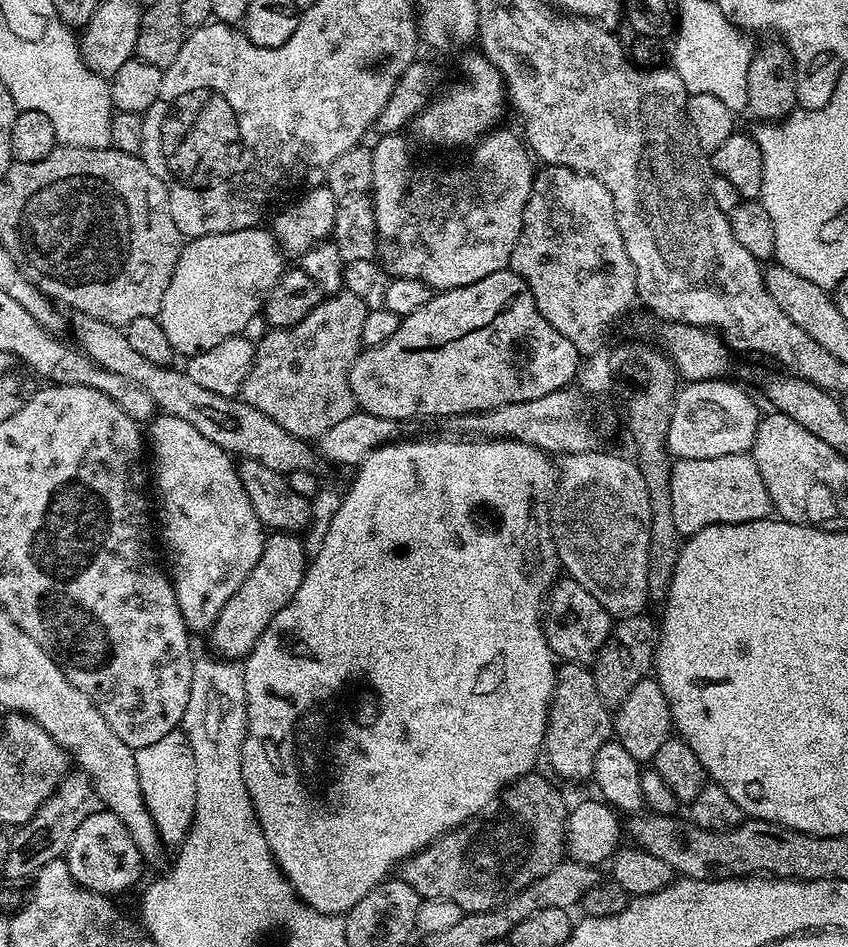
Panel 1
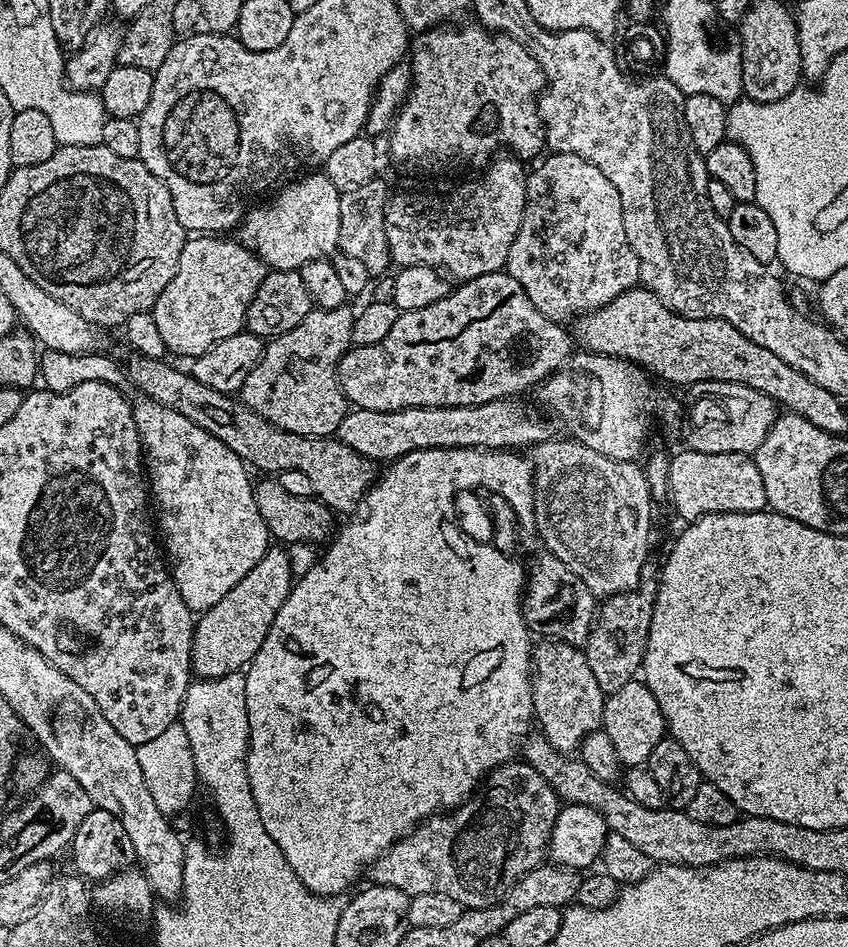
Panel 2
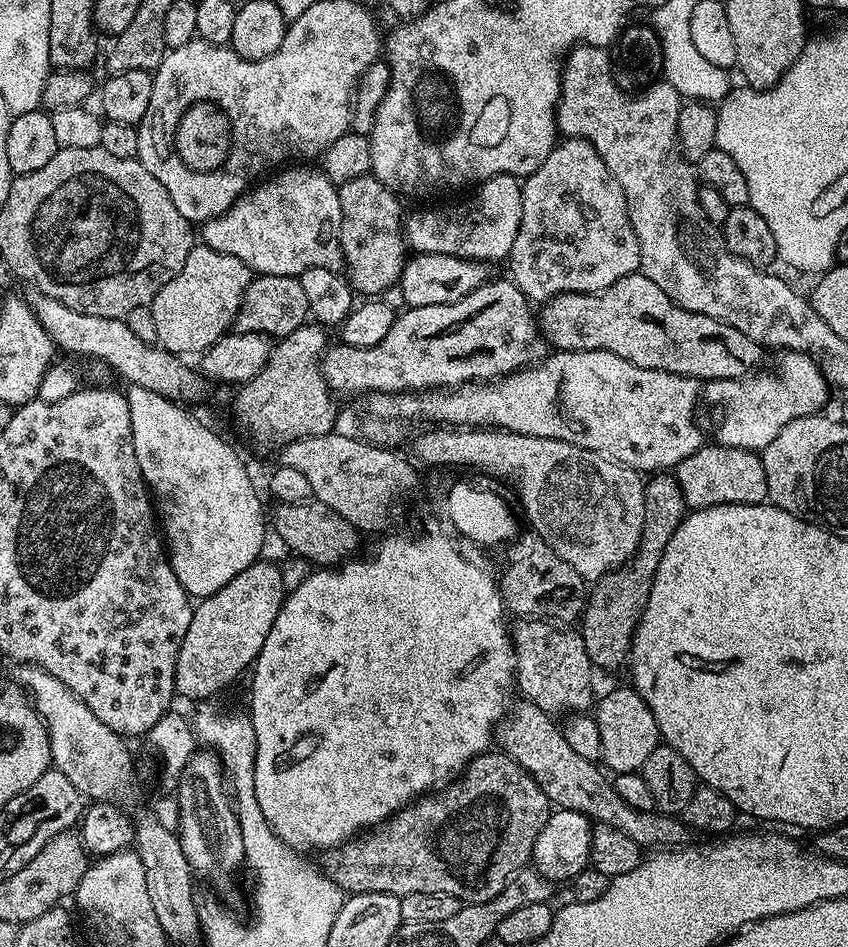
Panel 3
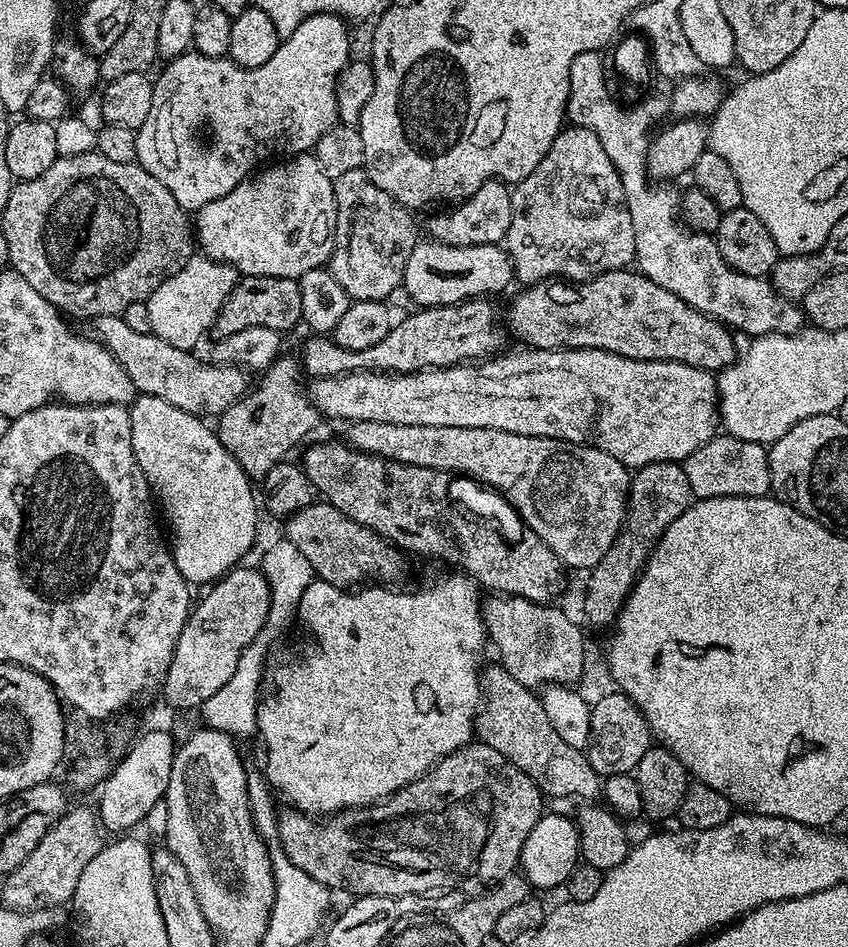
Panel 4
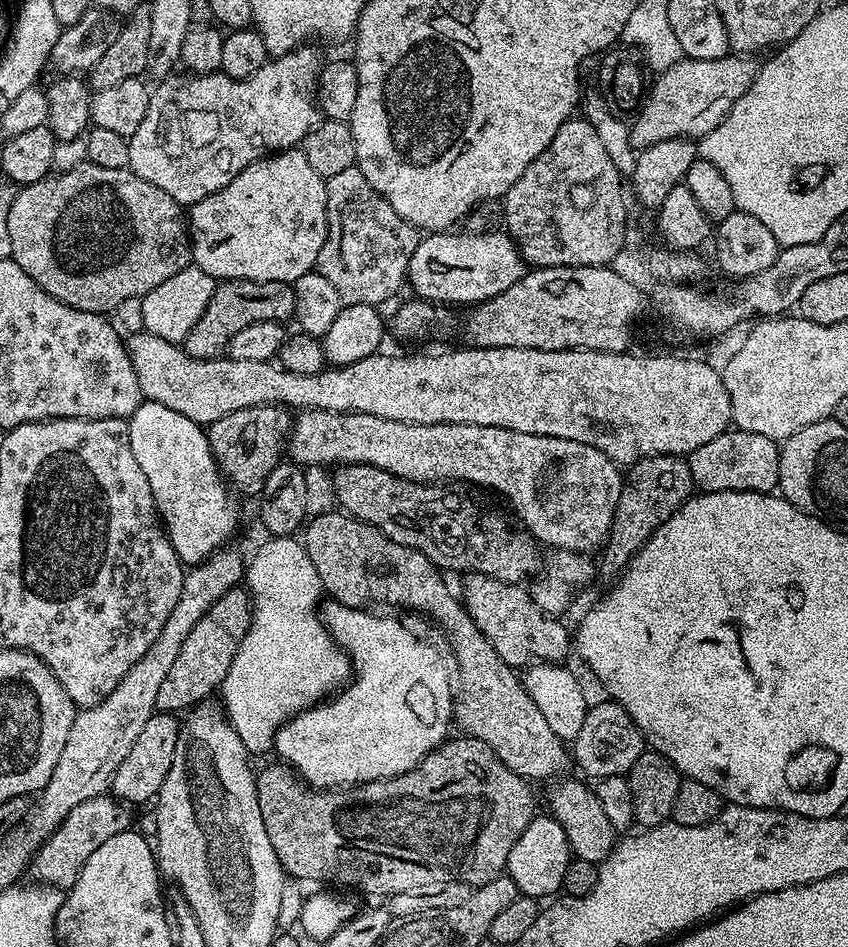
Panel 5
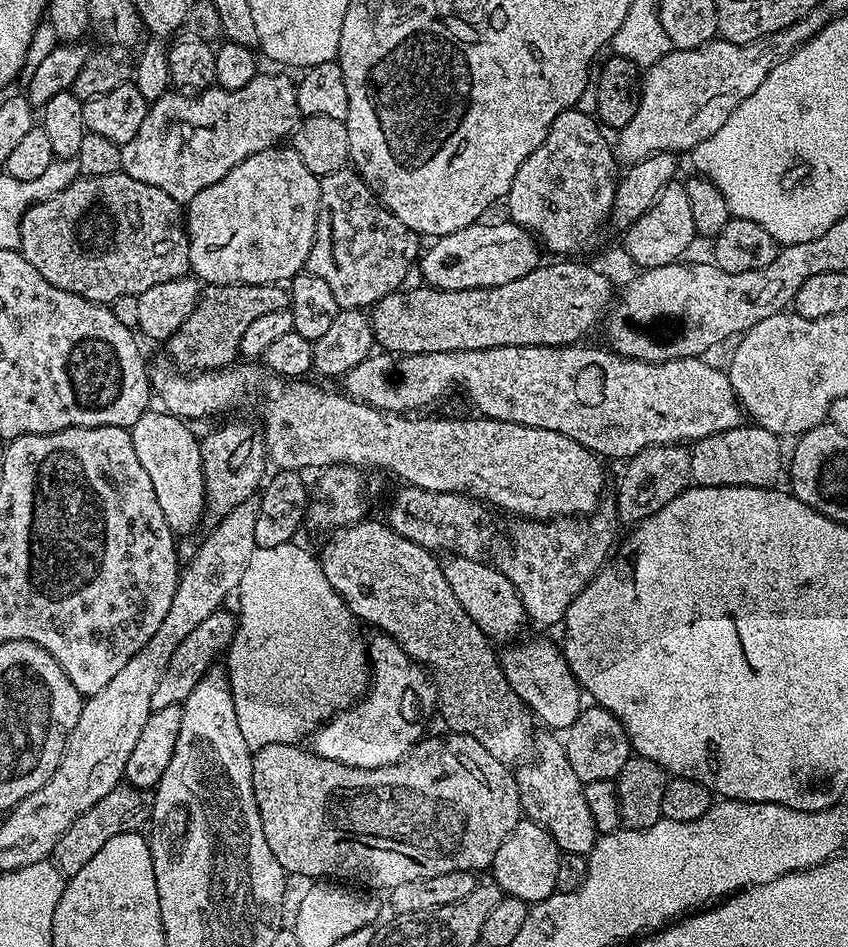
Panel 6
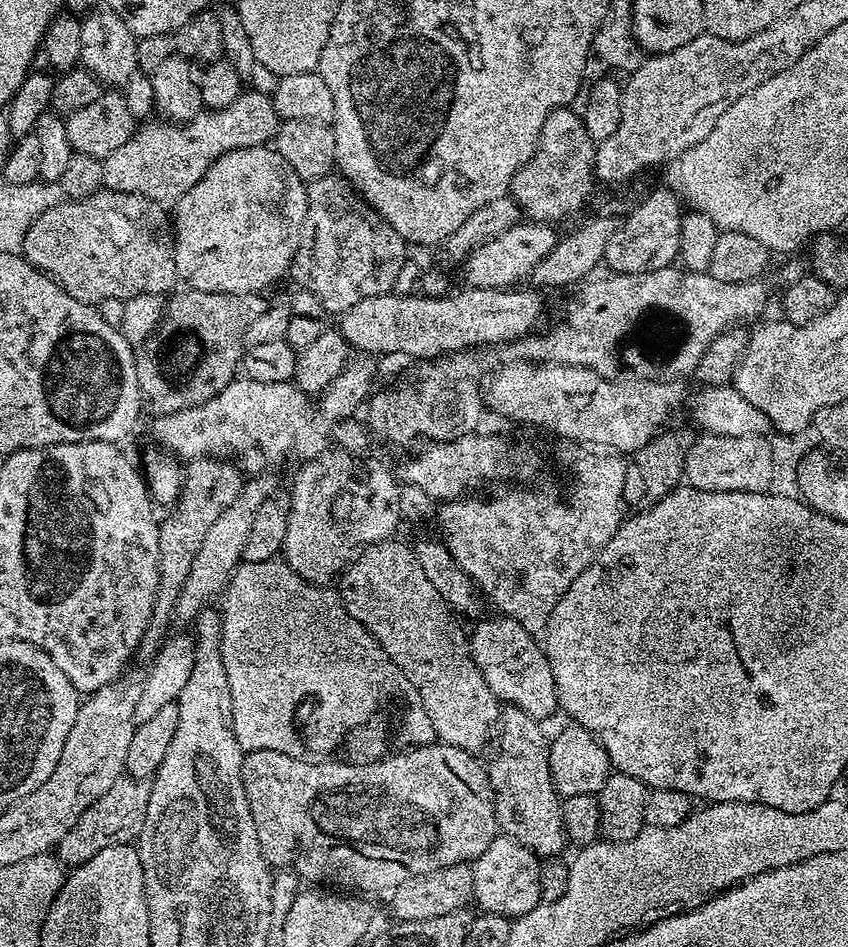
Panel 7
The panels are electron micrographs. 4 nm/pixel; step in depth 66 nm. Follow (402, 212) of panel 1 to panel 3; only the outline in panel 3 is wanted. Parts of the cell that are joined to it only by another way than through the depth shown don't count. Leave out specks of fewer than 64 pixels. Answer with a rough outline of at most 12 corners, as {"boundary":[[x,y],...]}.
{"boundary":[[492,176],[469,200],[407,213],[413,253],[507,261],[521,181]]}

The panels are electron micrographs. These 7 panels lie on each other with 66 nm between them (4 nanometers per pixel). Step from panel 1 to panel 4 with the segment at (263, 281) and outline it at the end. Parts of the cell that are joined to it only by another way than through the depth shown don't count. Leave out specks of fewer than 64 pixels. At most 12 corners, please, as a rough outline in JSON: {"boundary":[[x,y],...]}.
{"boundary":[[194,254],[146,301],[153,336],[192,352],[238,279]]}

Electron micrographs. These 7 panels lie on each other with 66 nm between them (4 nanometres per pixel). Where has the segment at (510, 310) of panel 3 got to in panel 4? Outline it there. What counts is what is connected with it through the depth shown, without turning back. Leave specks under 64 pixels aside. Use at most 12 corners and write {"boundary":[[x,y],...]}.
{"boundary":[[488,298],[420,308],[370,350],[312,334],[309,377],[421,372],[505,347]]}

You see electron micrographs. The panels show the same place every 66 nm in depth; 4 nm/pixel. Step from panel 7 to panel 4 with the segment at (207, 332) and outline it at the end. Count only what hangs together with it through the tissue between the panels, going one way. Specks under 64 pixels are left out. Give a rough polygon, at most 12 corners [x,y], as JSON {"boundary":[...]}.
{"boundary":[[237,279],[217,337],[246,326],[287,334],[302,321],[299,279]]}

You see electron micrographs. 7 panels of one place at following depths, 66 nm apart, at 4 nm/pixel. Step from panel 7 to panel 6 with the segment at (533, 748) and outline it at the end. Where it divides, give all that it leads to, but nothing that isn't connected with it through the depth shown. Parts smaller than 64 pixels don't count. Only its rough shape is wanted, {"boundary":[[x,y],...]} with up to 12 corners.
{"boundary":[[556,751],[515,773],[520,807],[565,853],[598,839],[585,789]]}

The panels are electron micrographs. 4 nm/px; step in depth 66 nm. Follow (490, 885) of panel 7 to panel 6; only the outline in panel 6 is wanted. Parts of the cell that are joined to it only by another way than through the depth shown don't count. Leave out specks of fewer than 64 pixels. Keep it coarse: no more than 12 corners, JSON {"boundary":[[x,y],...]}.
{"boundary":[[524,818],[498,846],[491,879],[528,905],[557,891],[562,849]]}

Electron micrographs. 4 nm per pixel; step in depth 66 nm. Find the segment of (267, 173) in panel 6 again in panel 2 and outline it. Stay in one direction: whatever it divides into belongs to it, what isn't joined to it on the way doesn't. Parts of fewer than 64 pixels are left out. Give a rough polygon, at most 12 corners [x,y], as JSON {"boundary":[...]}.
{"boundary":[[323,171],[245,211],[241,244],[272,270],[330,258],[350,294],[370,275],[340,251],[341,189]]}

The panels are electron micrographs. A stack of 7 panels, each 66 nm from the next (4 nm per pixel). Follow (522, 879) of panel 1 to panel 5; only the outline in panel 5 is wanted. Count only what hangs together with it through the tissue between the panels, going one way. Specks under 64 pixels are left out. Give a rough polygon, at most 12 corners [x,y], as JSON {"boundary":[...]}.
{"boundary":[[463,734],[388,780],[256,776],[289,877],[479,886],[537,815]]}

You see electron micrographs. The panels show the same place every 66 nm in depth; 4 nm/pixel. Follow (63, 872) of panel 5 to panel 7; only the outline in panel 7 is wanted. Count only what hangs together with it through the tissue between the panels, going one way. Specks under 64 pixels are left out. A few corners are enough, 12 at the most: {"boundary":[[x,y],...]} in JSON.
{"boundary":[[120,777],[58,845],[65,865],[145,831],[152,787]]}

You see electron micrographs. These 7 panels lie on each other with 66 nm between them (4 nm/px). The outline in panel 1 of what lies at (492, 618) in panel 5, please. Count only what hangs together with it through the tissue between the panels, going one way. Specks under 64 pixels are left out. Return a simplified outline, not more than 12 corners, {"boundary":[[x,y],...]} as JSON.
{"boundary":[[559,665],[543,755],[592,780],[614,736],[591,667]]}

